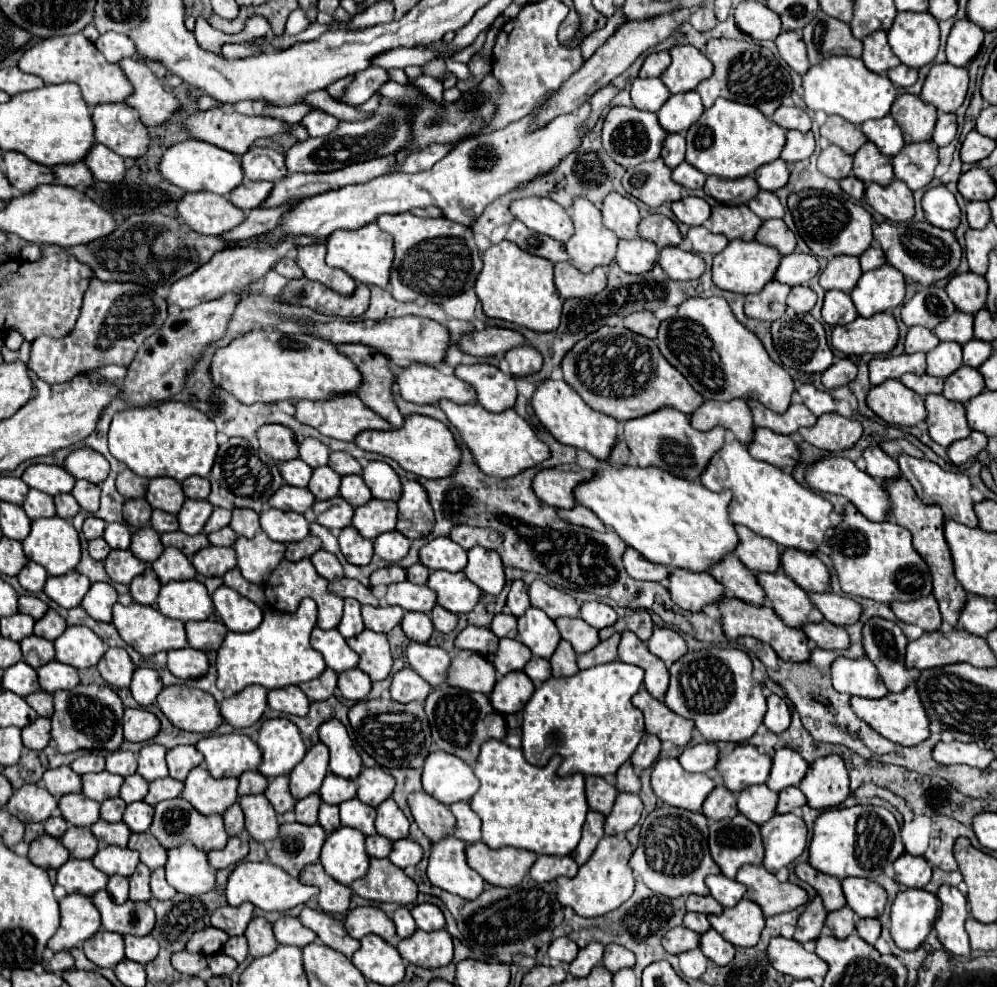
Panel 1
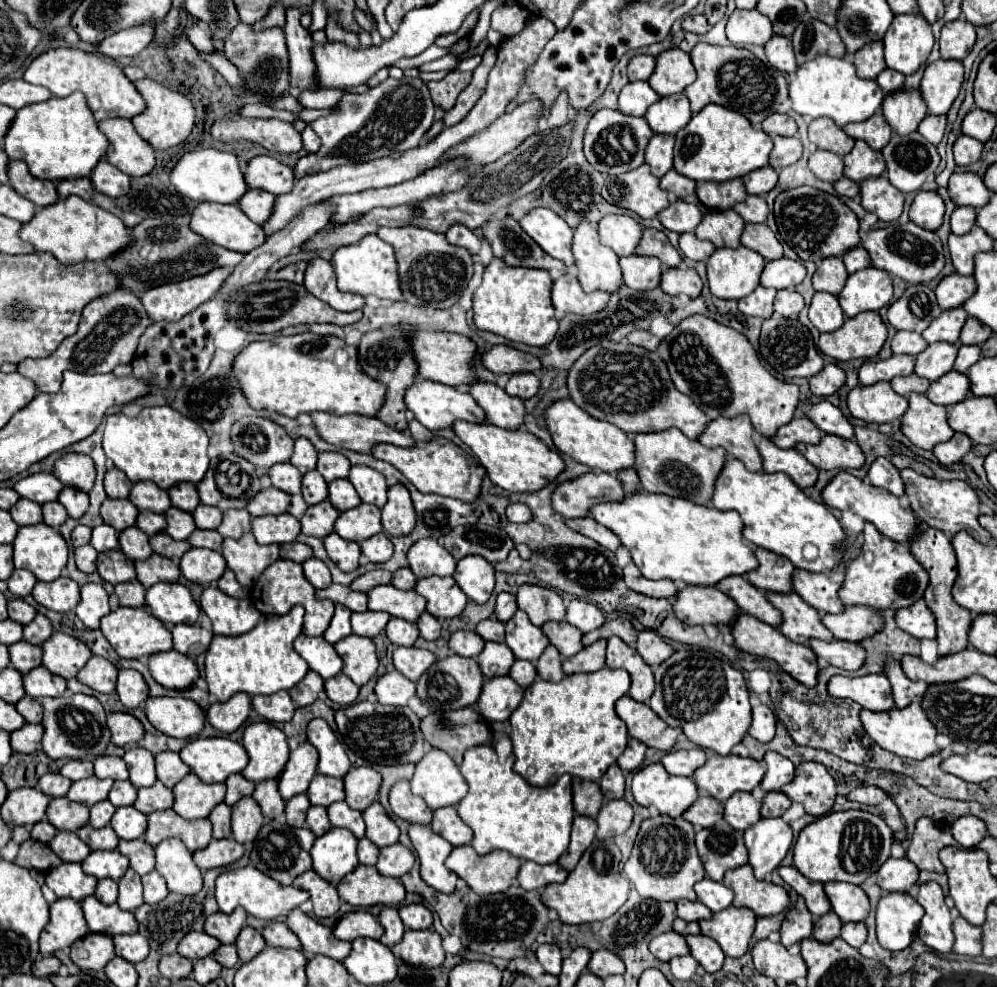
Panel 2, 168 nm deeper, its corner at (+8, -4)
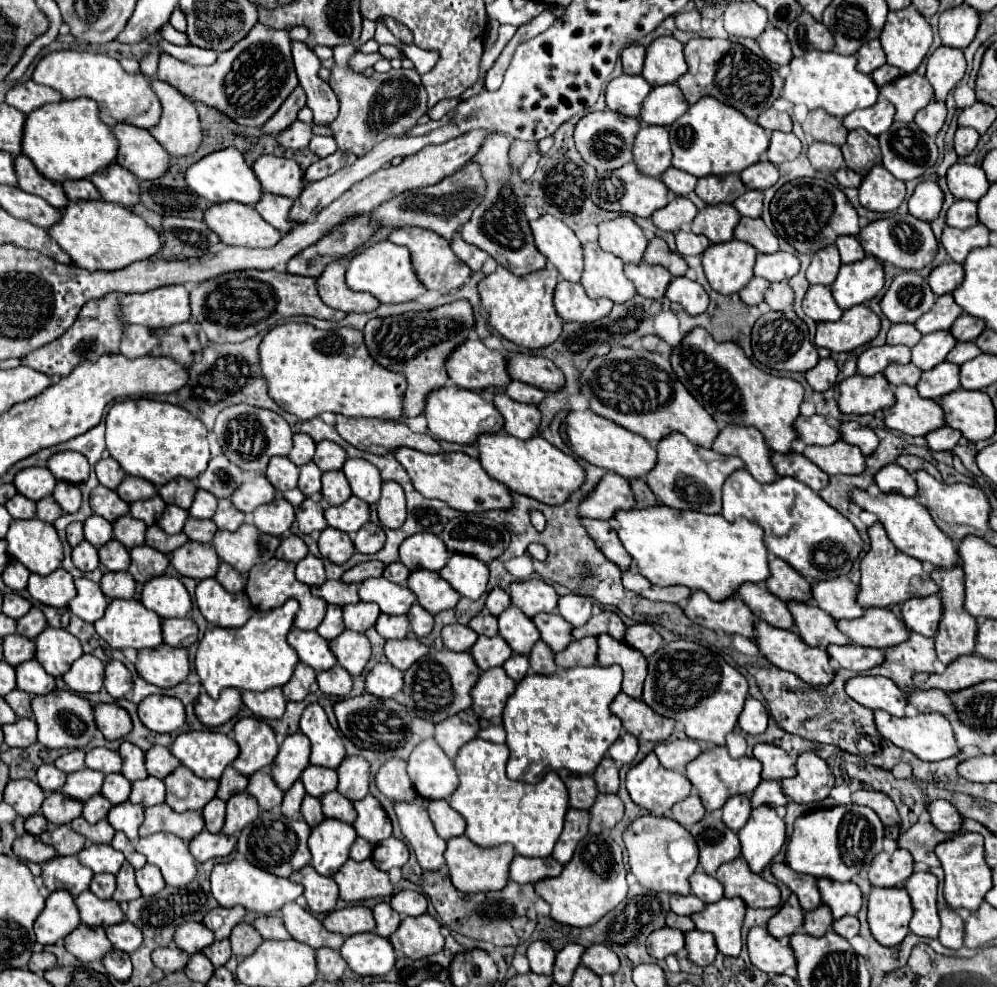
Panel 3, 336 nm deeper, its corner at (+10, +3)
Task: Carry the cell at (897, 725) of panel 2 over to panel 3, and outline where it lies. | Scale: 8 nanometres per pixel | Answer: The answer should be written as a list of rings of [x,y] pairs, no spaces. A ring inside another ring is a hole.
[[[874,711],[874,723],[884,739],[888,739],[900,749],[912,751],[918,759],[924,761],[940,761],[960,751],[954,743],[954,731],[950,727],[950,721],[940,713],[918,713],[916,717],[892,717],[890,713]]]

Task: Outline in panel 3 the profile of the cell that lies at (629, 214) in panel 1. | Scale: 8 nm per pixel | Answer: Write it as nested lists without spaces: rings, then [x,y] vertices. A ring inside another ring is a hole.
[[[620,215],[598,225],[598,243],[604,251],[614,253],[624,263],[638,263],[648,245],[642,229],[628,215]]]

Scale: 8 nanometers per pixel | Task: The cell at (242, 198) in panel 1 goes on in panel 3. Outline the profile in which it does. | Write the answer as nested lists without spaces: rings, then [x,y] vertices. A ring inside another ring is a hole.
[[[264,191],[264,197],[260,197],[260,201],[254,205],[254,209],[258,209],[258,213],[278,231],[290,231],[292,229],[292,225],[288,221],[290,207],[292,207],[292,199],[272,195],[266,191]]]

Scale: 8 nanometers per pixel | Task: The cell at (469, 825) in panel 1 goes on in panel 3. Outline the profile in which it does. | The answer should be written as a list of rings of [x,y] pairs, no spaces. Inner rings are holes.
[[[430,801],[428,813],[442,839],[448,841],[452,837],[464,835],[464,817],[460,817],[460,813],[456,813],[446,801]]]

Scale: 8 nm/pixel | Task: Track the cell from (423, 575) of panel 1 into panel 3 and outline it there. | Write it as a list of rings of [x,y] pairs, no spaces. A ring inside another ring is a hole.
[[[396,561],[396,563],[390,563],[390,565],[386,567],[384,577],[386,577],[388,581],[392,581],[392,583],[406,585],[406,581],[408,581],[408,577],[410,577],[410,571],[408,571],[400,561]]]

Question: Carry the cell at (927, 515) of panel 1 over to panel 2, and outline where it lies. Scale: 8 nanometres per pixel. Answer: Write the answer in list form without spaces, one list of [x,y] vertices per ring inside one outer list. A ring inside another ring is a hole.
[[[924,528],[910,542],[910,550],[912,550],[914,558],[930,574],[930,584],[926,588],[924,600],[926,600],[928,608],[934,612],[934,616],[936,616],[938,656],[950,656],[950,654],[966,650],[968,648],[968,632],[970,632],[970,624],[972,624],[974,618],[964,608],[958,608],[958,604],[952,598],[952,586],[954,586],[954,580],[958,576],[958,568],[956,568],[956,556],[954,556],[954,548],[950,544],[950,538],[944,532],[938,532],[938,530],[932,530],[932,528]]]

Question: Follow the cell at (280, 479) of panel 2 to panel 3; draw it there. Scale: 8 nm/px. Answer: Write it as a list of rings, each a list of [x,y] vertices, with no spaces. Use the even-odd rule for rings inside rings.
[[[272,457],[266,477],[278,491],[290,491],[298,485],[298,467],[288,457]]]

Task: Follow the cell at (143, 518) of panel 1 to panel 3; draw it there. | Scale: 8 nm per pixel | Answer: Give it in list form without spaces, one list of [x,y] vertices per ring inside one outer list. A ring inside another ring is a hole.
[[[98,485],[90,493],[90,507],[96,515],[102,515],[110,523],[114,523],[118,517],[130,513],[130,503],[120,499],[120,495],[104,485]]]

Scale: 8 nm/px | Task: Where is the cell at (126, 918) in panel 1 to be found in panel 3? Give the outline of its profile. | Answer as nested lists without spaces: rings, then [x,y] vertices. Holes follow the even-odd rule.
[[[84,891],[76,897],[82,923],[90,927],[110,927],[126,919],[124,911],[114,899],[98,899],[92,891]]]

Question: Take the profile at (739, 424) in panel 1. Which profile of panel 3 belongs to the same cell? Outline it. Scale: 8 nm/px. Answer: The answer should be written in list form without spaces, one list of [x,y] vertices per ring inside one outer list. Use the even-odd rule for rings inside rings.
[[[722,427],[716,435],[716,441],[712,443],[712,449],[724,455],[738,455],[744,461],[750,475],[760,483],[770,483],[776,479],[776,471],[770,463],[772,451],[764,443],[764,437],[756,427]]]

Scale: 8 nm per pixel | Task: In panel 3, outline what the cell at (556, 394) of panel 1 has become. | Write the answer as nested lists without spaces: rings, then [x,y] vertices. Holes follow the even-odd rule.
[[[570,411],[562,423],[564,443],[584,461],[614,471],[626,479],[640,479],[656,465],[656,449],[640,435],[622,429],[618,423],[596,415],[594,411]]]

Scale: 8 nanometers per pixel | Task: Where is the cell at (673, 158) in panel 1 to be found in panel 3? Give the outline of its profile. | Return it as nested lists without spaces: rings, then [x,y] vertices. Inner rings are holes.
[[[642,125],[634,141],[634,163],[650,177],[660,177],[670,167],[668,131],[660,125]]]

